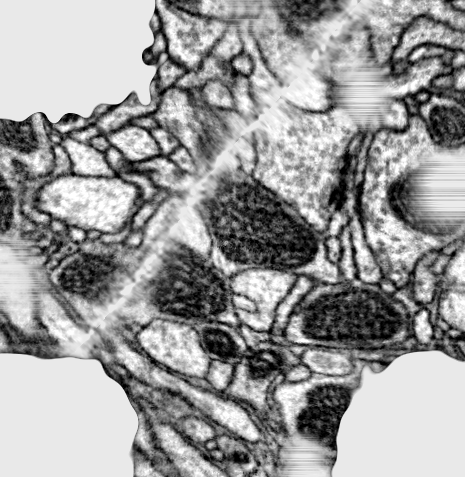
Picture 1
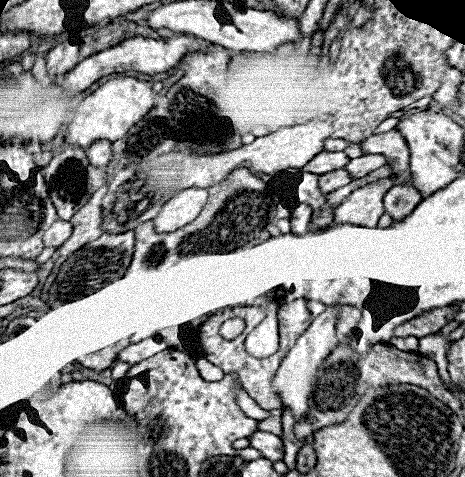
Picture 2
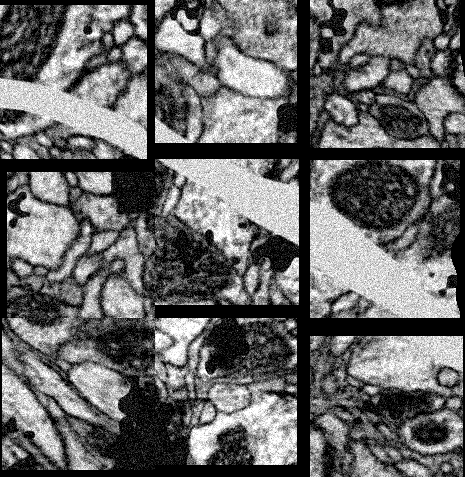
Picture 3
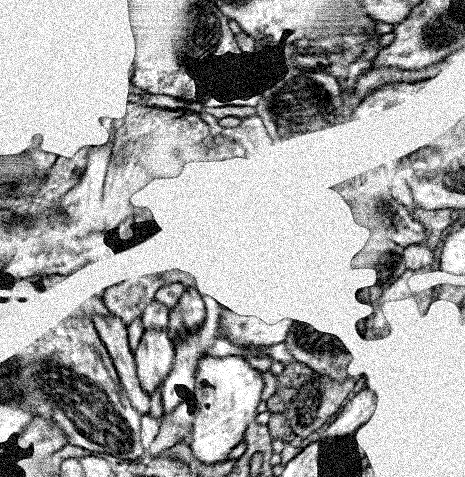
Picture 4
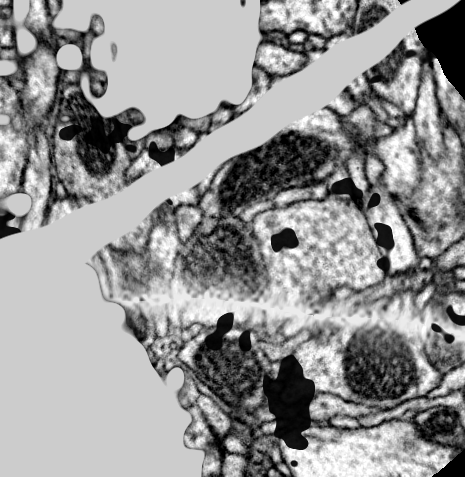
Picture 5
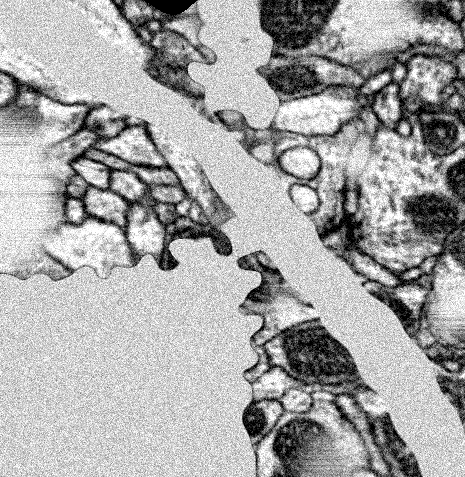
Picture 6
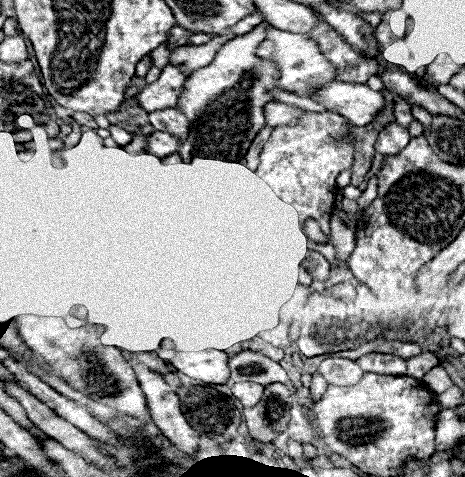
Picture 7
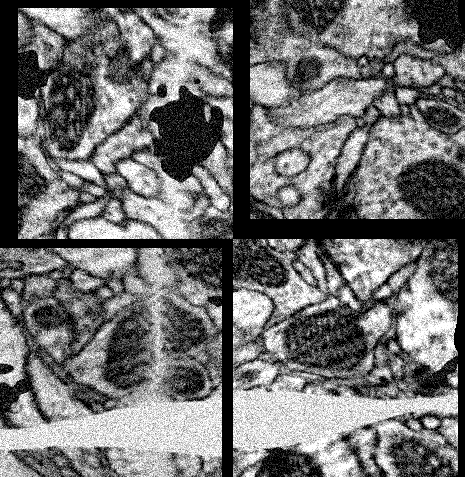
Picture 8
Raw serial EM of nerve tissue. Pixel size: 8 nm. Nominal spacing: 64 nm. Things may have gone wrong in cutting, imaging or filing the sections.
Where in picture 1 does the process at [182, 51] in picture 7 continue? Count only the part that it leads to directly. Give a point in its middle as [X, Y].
[168, 72]

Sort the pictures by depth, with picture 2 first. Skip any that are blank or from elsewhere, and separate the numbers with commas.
2, 6, 8, 4, 1, 3, 5, 7

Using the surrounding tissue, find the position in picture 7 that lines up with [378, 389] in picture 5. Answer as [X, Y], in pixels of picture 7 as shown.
[447, 222]

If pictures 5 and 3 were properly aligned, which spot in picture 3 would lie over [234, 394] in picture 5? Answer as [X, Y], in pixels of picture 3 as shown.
[269, 358]

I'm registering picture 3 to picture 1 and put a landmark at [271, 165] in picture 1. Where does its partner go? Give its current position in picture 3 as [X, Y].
[194, 198]

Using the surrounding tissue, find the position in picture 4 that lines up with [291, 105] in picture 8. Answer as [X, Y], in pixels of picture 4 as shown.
[102, 171]

